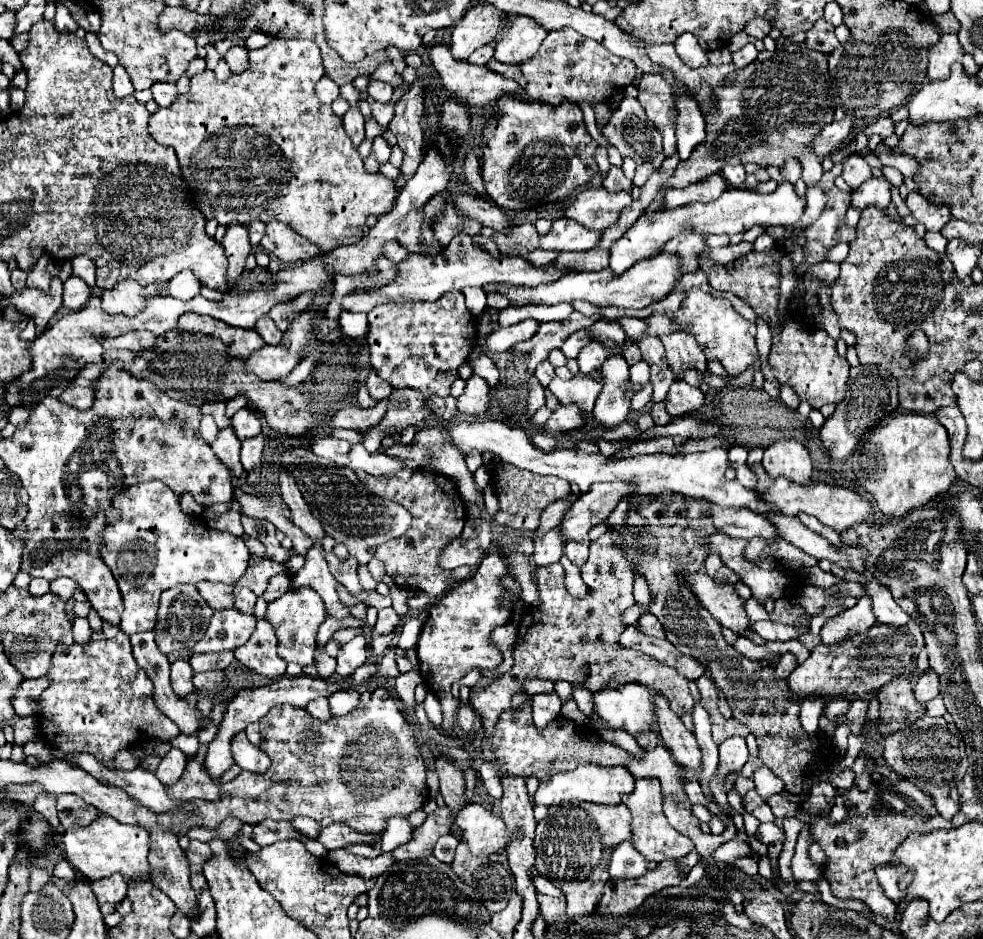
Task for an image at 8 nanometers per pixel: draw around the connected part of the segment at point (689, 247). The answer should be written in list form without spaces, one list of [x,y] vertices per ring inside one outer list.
[[[684,231],[682,235],[678,235],[670,243],[666,243],[662,247],[662,251],[680,255],[682,271],[690,273],[690,271],[698,269],[698,257],[700,257],[700,251],[704,251],[704,247],[706,247],[706,235],[696,233],[696,231]]]

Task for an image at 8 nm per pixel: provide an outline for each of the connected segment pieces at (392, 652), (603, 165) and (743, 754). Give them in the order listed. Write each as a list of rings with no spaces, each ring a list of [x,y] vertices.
[[[388,647],[384,659],[382,659],[380,665],[378,665],[376,677],[388,679],[388,677],[392,677],[392,675],[394,675],[394,677],[400,675],[400,671],[398,671],[398,667],[396,667],[396,649],[398,649],[398,647]]]
[[[598,146],[595,153],[595,161],[598,166],[598,170],[602,175],[602,179],[605,179],[611,164],[608,159],[608,149],[603,146]]]
[[[730,737],[720,745],[720,765],[718,775],[720,779],[726,777],[728,771],[740,771],[748,759],[748,749],[742,737]]]

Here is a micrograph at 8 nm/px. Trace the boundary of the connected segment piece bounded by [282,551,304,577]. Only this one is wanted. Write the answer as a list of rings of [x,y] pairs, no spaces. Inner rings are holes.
[[[292,551],[290,557],[288,557],[288,561],[284,561],[282,565],[286,567],[286,571],[290,571],[290,577],[294,577],[304,567],[304,557],[298,555],[296,551]]]

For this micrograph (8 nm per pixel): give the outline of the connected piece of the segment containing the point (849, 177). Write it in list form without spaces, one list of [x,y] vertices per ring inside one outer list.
[[[848,157],[844,161],[844,171],[842,171],[842,177],[848,185],[852,185],[852,189],[856,191],[864,181],[868,181],[872,177],[872,169],[870,165],[862,159],[862,157]]]

